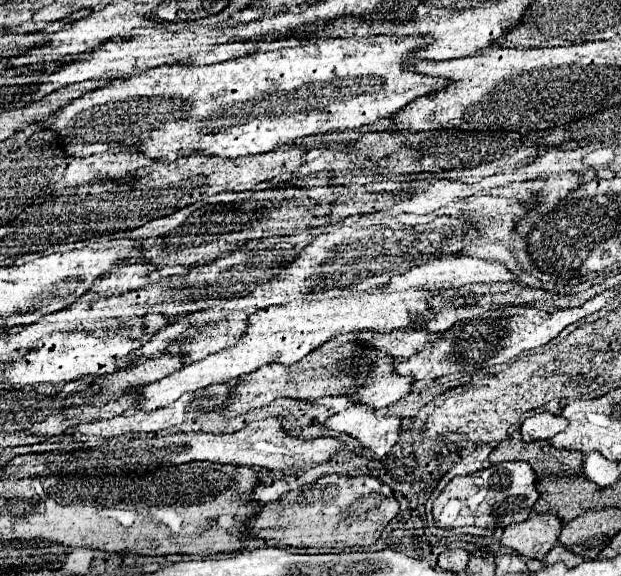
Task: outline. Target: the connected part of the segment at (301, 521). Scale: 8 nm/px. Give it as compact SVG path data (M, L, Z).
M327 474L311 484L305 484L297 490L291 490L283 494L275 502L267 502L259 514L249 522L249 534L255 538L275 538L285 546L297 546L297 548L351 548L351 546L371 546L375 544L385 526L397 516L399 512L399 502L393 496L393 488L381 478L375 476L339 476L339 474Z

